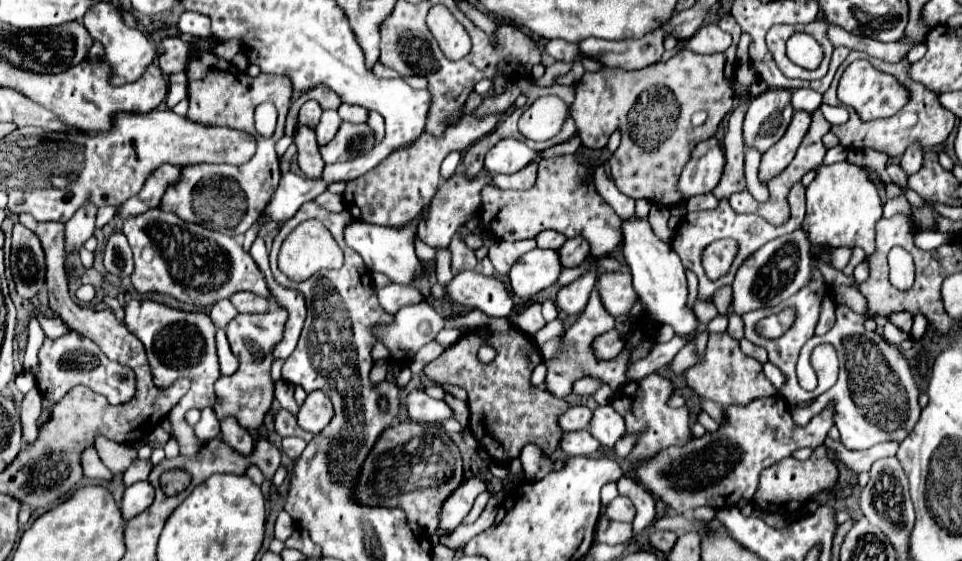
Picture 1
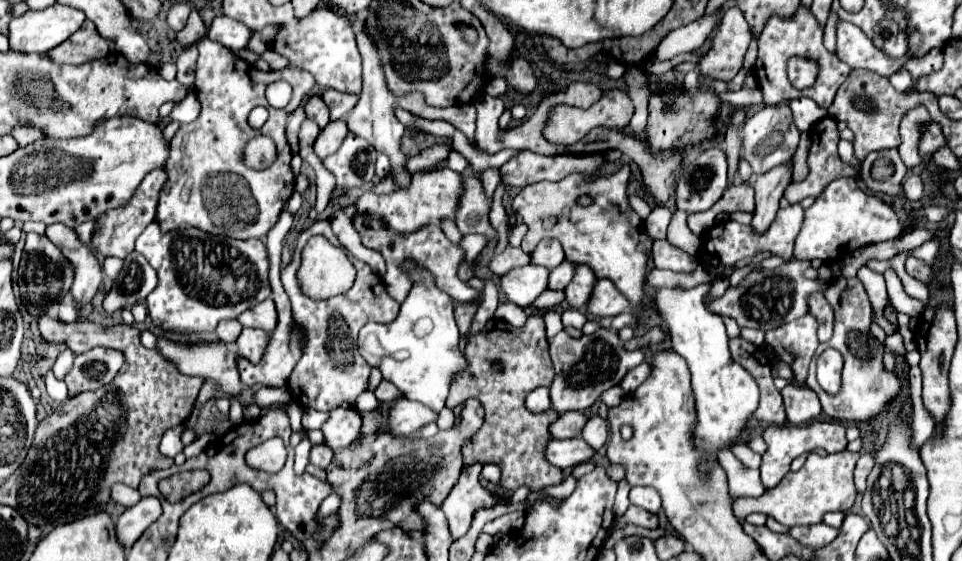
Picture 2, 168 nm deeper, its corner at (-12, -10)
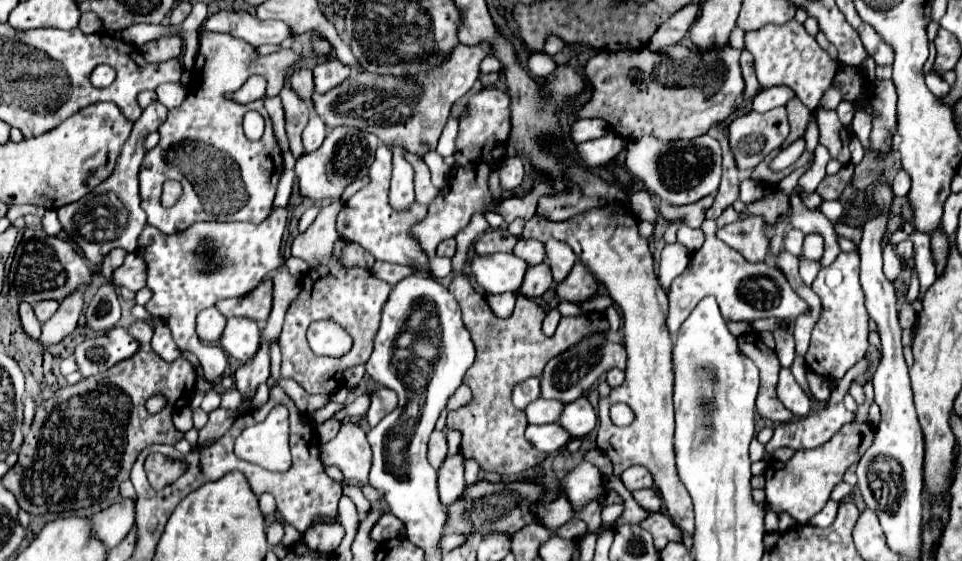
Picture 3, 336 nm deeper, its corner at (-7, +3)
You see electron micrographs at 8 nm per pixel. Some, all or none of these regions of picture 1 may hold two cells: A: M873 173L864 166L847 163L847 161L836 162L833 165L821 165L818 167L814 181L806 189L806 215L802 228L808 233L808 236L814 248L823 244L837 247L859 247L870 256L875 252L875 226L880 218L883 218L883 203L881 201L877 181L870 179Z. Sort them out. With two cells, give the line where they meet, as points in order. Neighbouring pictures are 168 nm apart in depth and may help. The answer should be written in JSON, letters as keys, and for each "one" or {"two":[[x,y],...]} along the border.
{"A":"one"}

